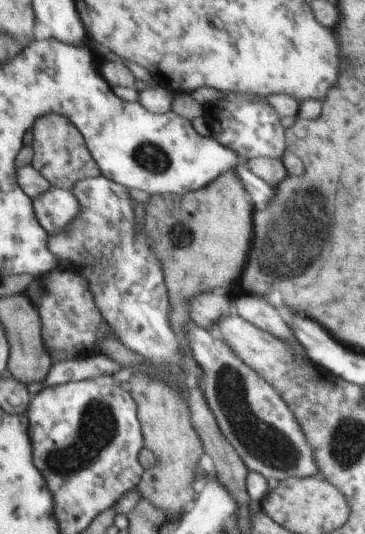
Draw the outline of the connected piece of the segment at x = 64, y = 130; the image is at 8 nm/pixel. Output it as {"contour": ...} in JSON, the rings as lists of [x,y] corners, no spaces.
{"contour":[[[54,114],[52,118],[44,116],[36,120],[33,131],[35,159],[32,165],[50,180],[53,187],[73,191],[78,182],[103,175],[100,164],[91,154],[84,134],[72,122],[72,118],[64,118],[58,114]]]}

